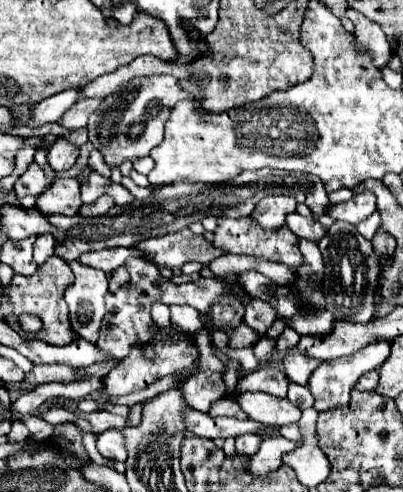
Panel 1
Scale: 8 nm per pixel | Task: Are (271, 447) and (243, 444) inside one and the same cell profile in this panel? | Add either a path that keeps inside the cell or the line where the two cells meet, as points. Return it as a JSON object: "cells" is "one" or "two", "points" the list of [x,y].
{"cells":"two","points":[[248,457],[251,457],[255,452],[257,452],[260,446],[260,441],[262,441],[262,437]]}

